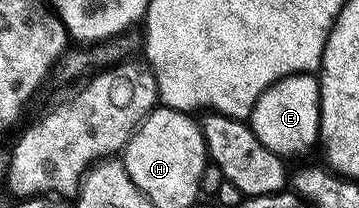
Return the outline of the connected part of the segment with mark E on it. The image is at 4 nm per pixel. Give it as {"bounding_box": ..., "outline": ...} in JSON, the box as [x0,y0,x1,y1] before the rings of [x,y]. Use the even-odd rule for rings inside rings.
{"bounding_box":[249,74,319,157],"outline":[[[314,74],[278,79],[257,97],[249,120],[251,132],[273,153],[284,157],[303,155],[319,143],[319,81]]]}

